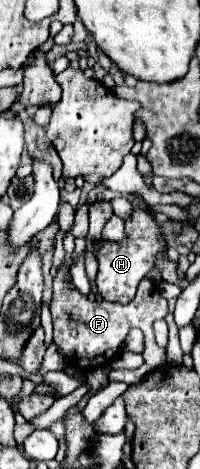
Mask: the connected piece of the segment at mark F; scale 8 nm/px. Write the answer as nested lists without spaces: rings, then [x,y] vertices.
[[[67,266],[61,268],[53,280],[53,302],[51,302],[51,316],[53,316],[53,342],[63,350],[69,364],[81,370],[97,370],[103,364],[111,362],[113,356],[121,350],[127,332],[135,326],[145,334],[145,350],[143,358],[149,368],[161,366],[165,362],[165,350],[157,346],[153,336],[153,322],[165,318],[169,314],[167,300],[161,296],[157,286],[149,280],[143,280],[137,296],[129,304],[113,304],[107,300],[91,302],[87,296],[77,292],[65,280]]]

